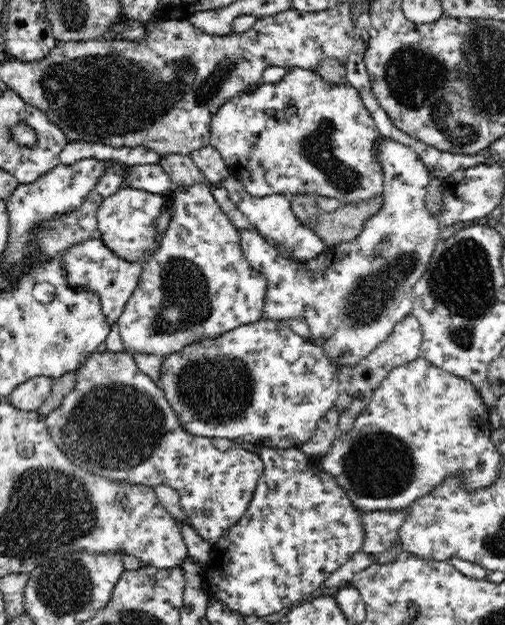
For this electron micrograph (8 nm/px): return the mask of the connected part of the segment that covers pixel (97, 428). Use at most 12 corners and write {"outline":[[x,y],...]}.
{"outline":[[92,353],[45,415],[70,462],[175,488],[209,543],[263,473],[190,435],[130,353]]}

